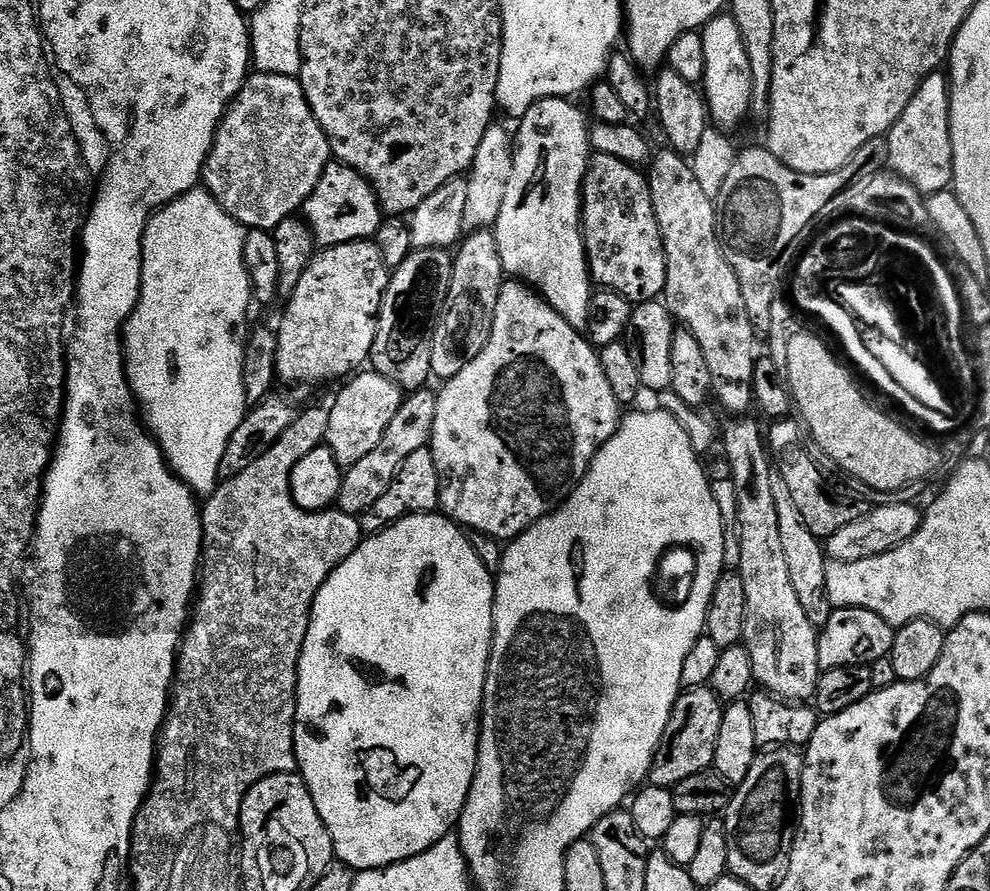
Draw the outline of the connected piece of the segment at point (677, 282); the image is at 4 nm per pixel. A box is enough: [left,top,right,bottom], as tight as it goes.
[646,148,758,414]

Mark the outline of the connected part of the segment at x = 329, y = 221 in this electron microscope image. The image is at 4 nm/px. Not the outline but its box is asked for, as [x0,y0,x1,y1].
[303,162,382,249]

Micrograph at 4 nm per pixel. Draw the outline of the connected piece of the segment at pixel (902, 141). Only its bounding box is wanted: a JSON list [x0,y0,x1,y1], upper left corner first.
[888,71,952,194]

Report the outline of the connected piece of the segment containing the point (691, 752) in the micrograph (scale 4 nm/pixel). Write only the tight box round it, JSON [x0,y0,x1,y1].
[647,686,725,790]

